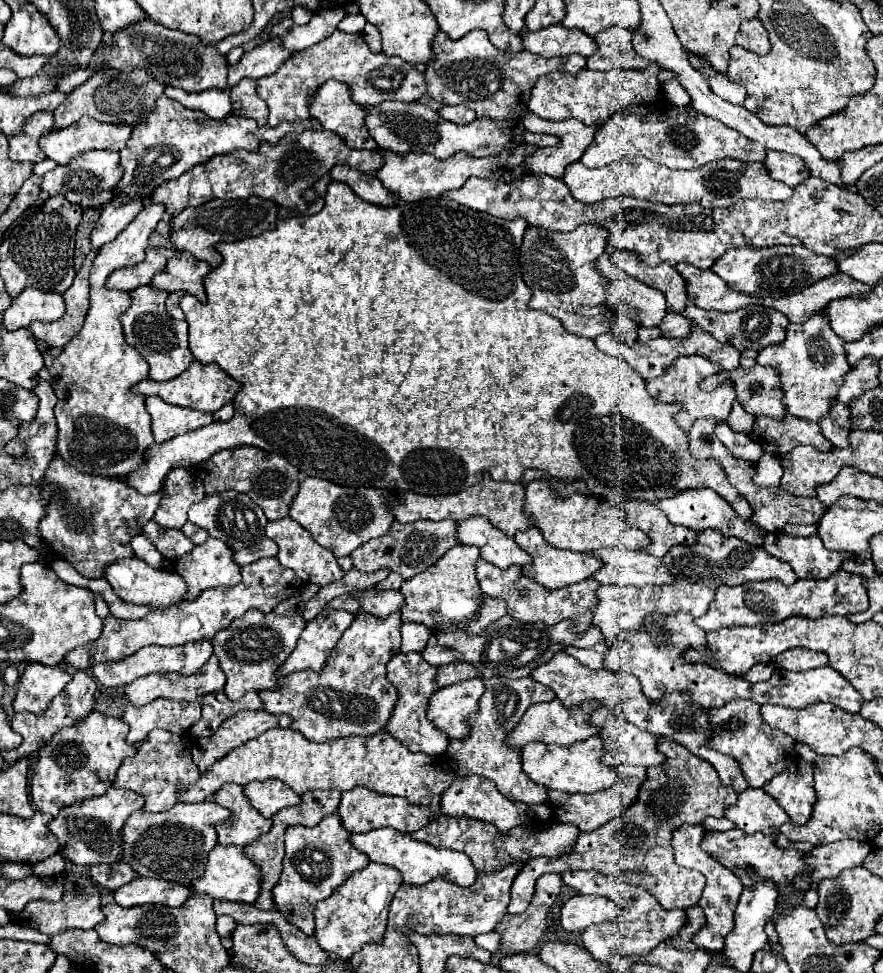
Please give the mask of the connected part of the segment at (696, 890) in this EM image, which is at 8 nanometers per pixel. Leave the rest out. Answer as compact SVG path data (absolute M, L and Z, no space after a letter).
M658 738L658 750L666 756L666 760L660 764L664 776L658 776L658 780L646 780L638 792L636 802L622 816L606 822L594 832L582 832L572 848L572 854L558 860L532 858L522 866L522 872L518 872L512 884L512 900L508 906L510 914L520 914L526 910L535 892L536 880L542 874L562 874L566 870L596 870L600 874L618 876L626 882L646 888L666 910L686 910L698 904L704 890L704 876L674 862L670 844L672 832L686 822L700 824L708 816L722 818L724 808L734 804L736 792L722 786L716 770L706 760L694 756L684 746L674 744L674 740Z

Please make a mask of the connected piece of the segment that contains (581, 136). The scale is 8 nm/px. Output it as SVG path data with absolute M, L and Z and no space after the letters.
M526 112L524 114L524 122L536 122L536 128L544 128L544 132L548 134L554 134L560 138L560 144L558 146L552 146L552 148L536 148L534 150L534 156L528 156L524 163L524 167L533 174L562 174L564 168L574 162L574 160L580 160L580 156L584 154L584 150L588 148L588 144L592 142L594 138L594 132L598 130L598 126L586 126L578 120L566 120L566 122L548 122L544 118L536 118L532 112Z

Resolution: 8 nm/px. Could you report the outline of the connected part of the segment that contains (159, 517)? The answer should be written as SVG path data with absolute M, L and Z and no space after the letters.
M186 468L170 470L162 482L162 492L166 492L166 496L162 496L162 504L154 514L154 520L162 528L182 528L188 520L188 506L206 496L202 480Z

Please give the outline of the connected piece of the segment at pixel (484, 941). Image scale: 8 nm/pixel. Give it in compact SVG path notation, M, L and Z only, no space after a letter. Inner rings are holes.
M490 932L490 934L476 936L474 942L476 942L480 948L484 948L484 950L492 950L492 952L496 952L496 950L498 950L498 942L500 942L500 938L498 938L496 932Z

